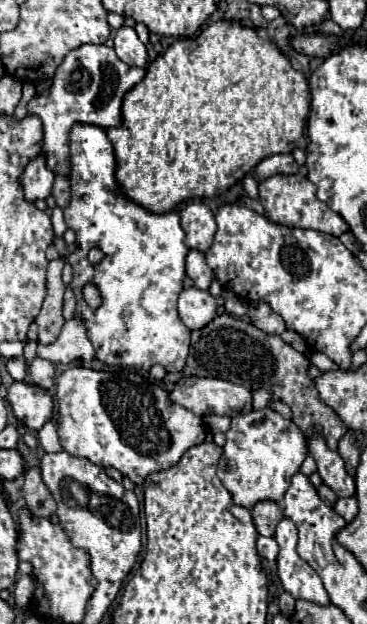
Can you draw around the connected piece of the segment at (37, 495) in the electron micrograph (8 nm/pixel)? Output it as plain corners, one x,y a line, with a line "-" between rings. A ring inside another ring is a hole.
29,467
29,471
25,473
25,485
23,485
23,493
25,493
25,501
27,507
39,515
39,517
49,517
55,513
57,505
53,495
49,493
49,489
45,487
43,479
41,479
41,471
39,467

